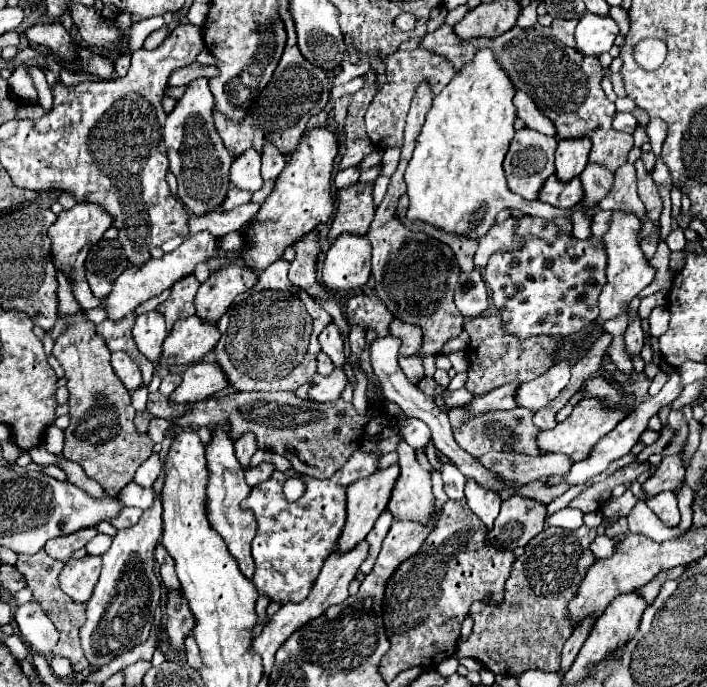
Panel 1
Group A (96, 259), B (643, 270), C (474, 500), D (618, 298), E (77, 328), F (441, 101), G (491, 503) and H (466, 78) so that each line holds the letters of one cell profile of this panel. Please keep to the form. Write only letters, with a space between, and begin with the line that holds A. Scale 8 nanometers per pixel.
A
B D
C G
E
F H

